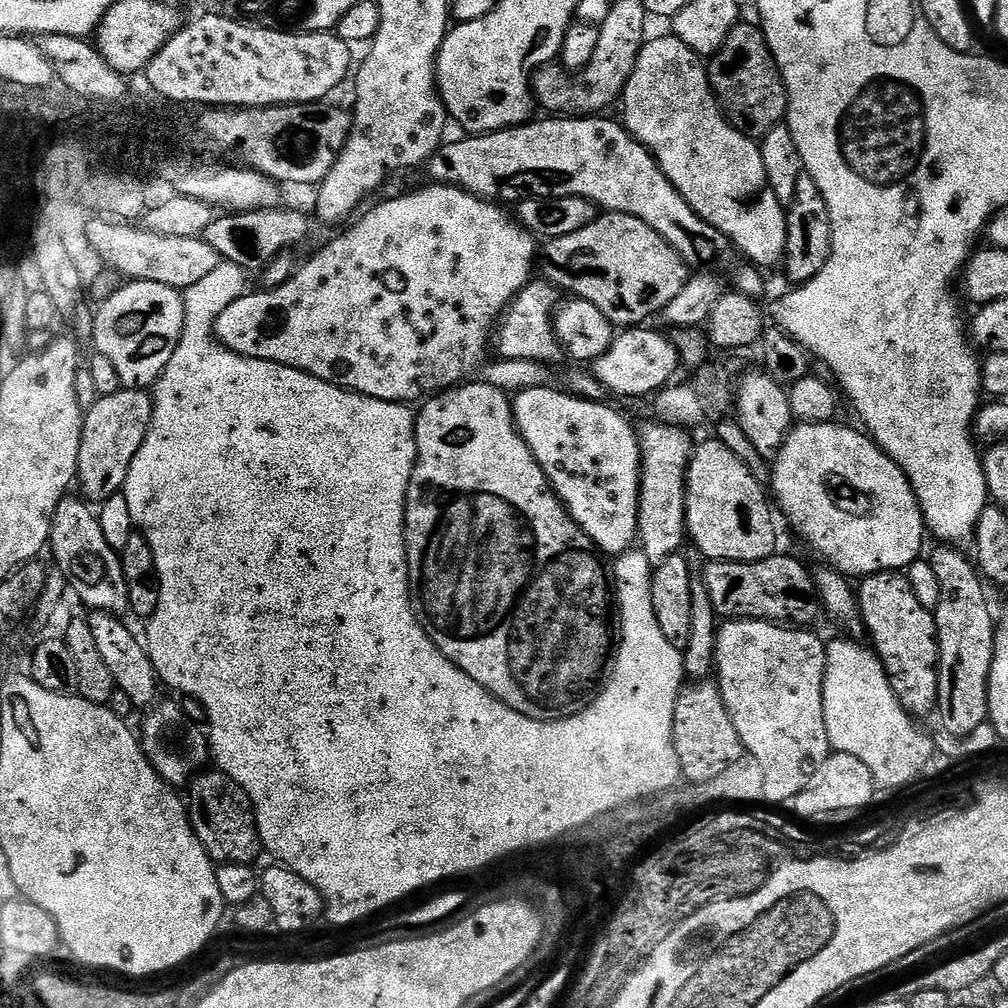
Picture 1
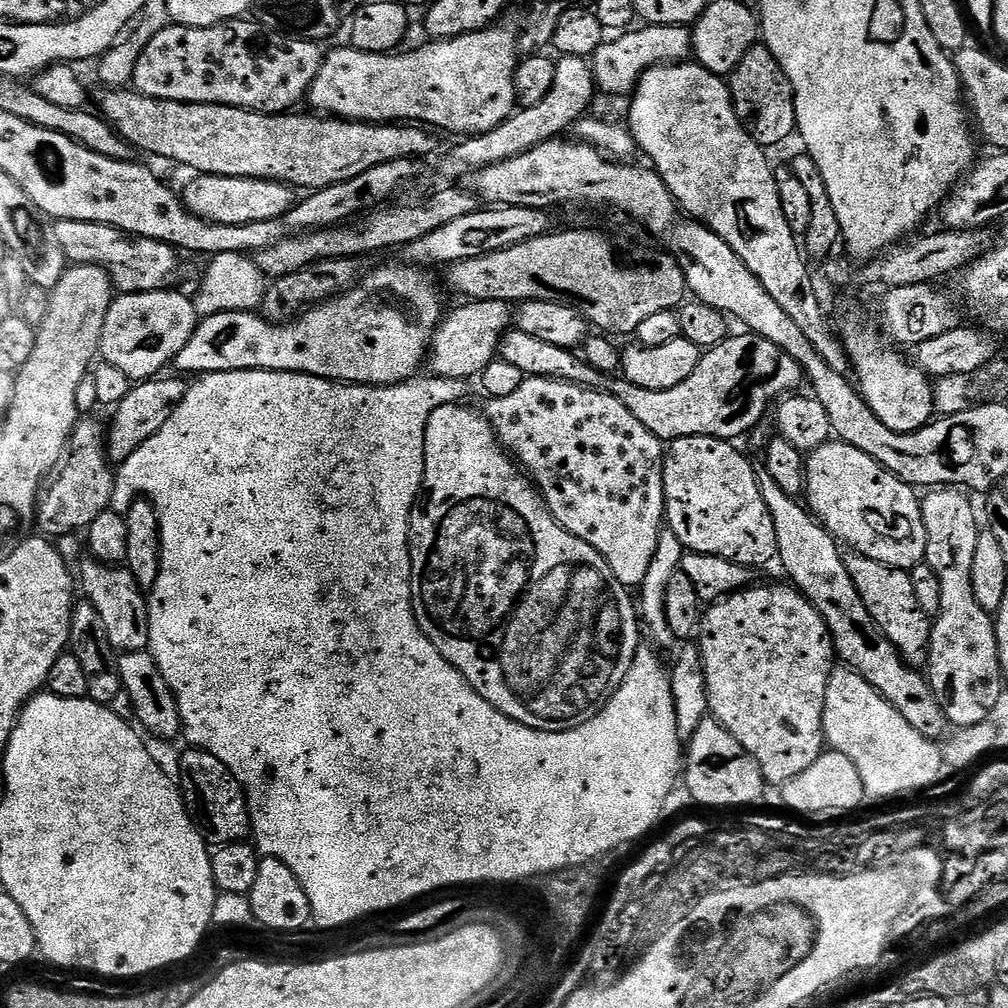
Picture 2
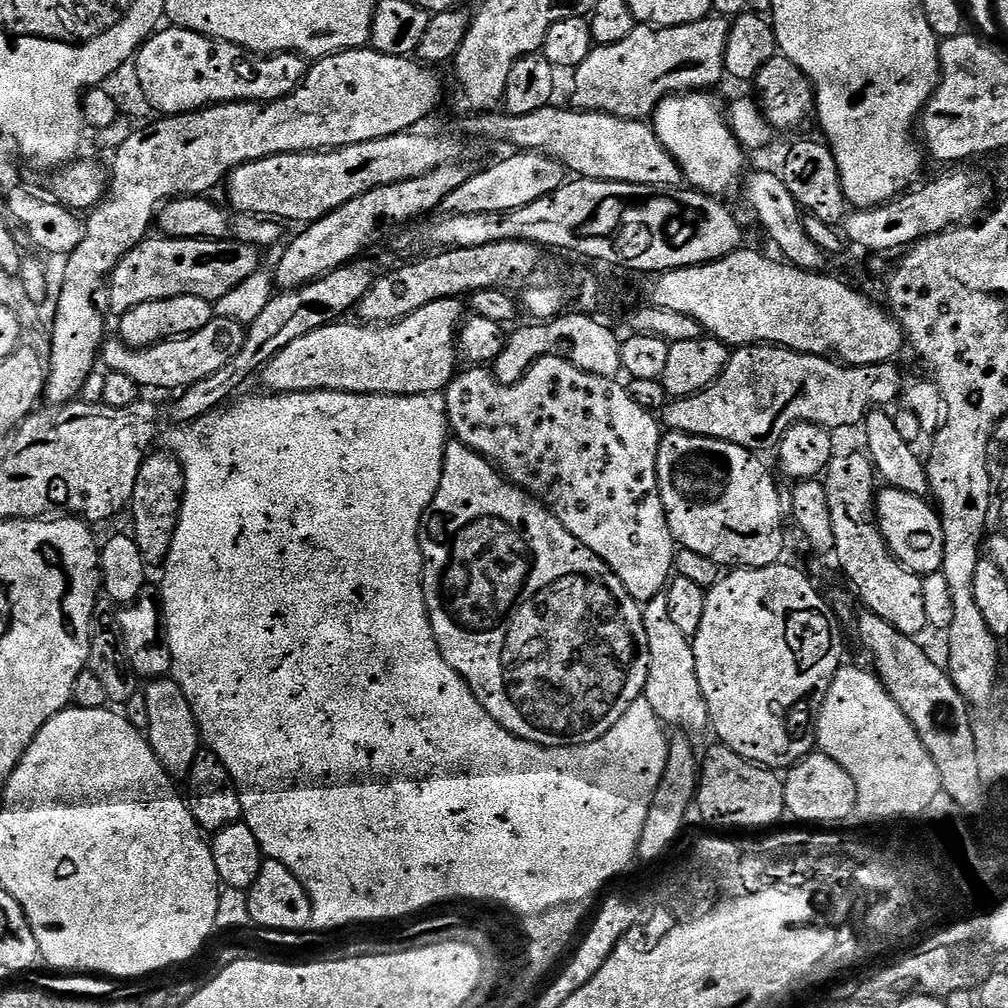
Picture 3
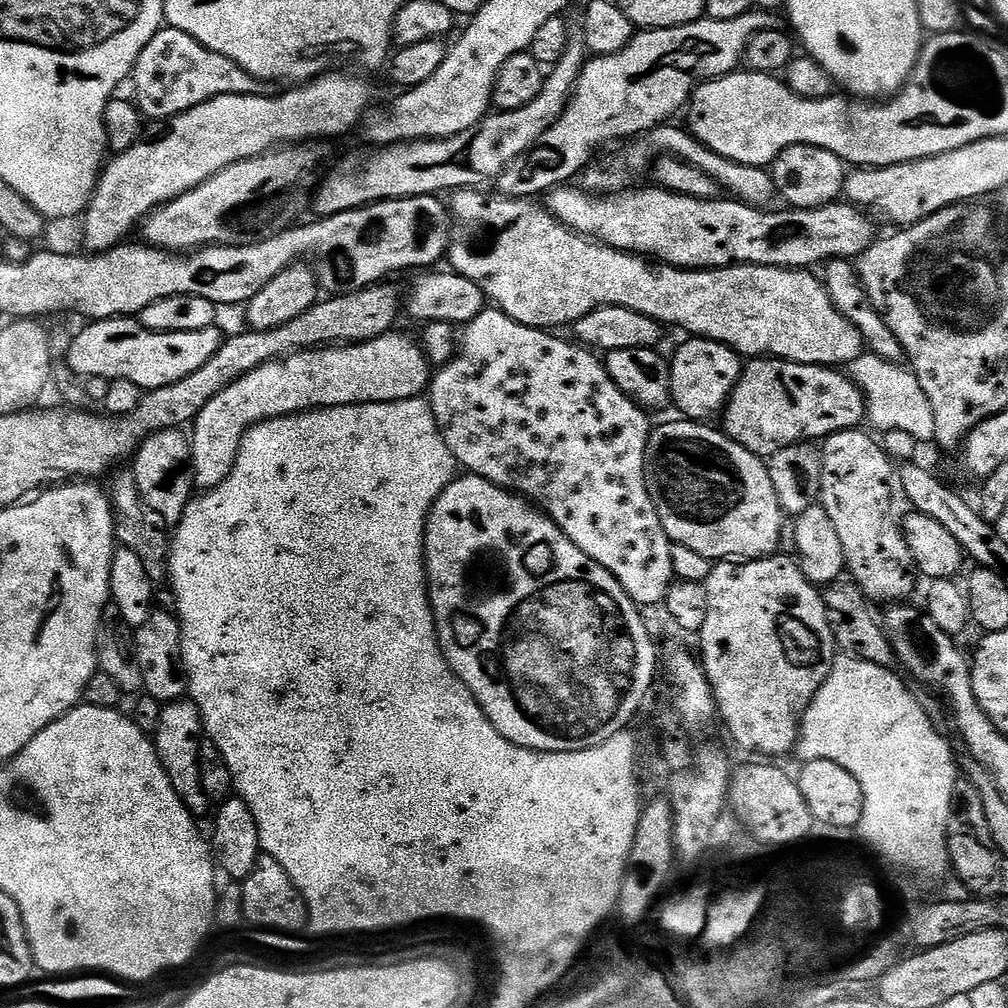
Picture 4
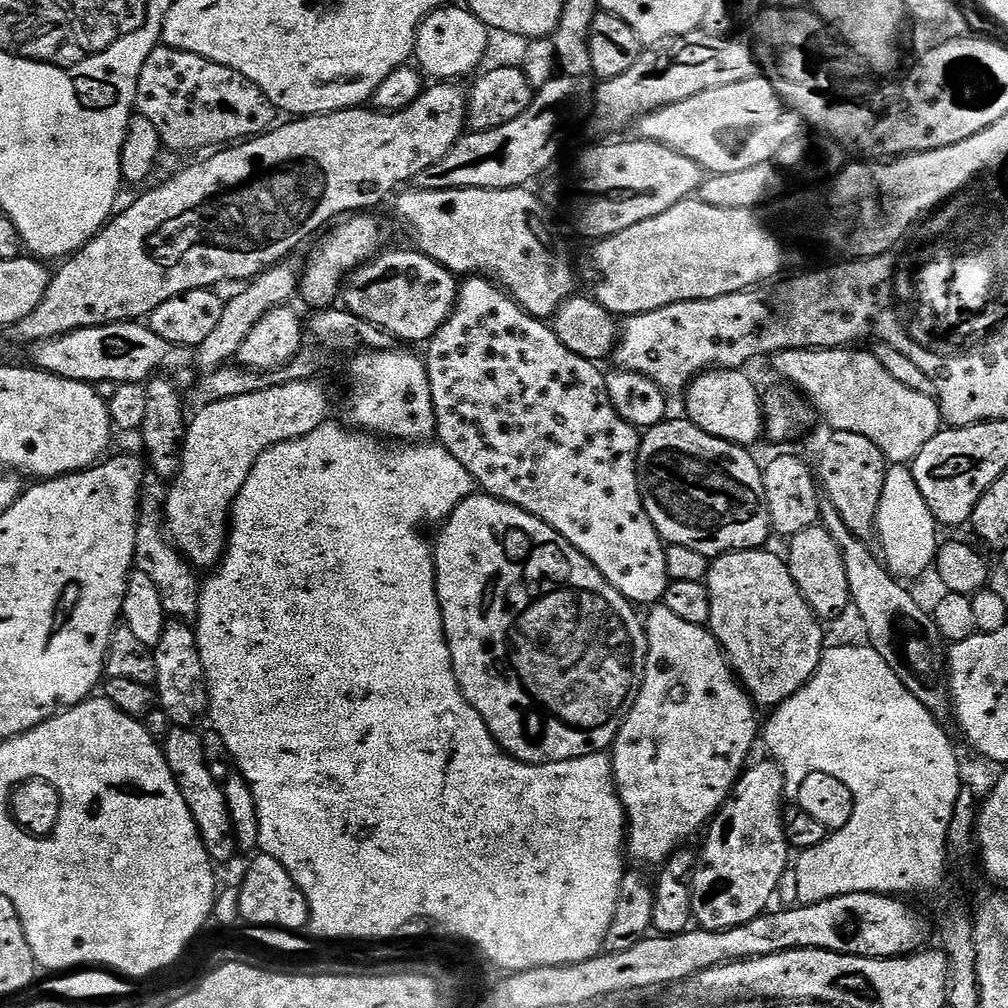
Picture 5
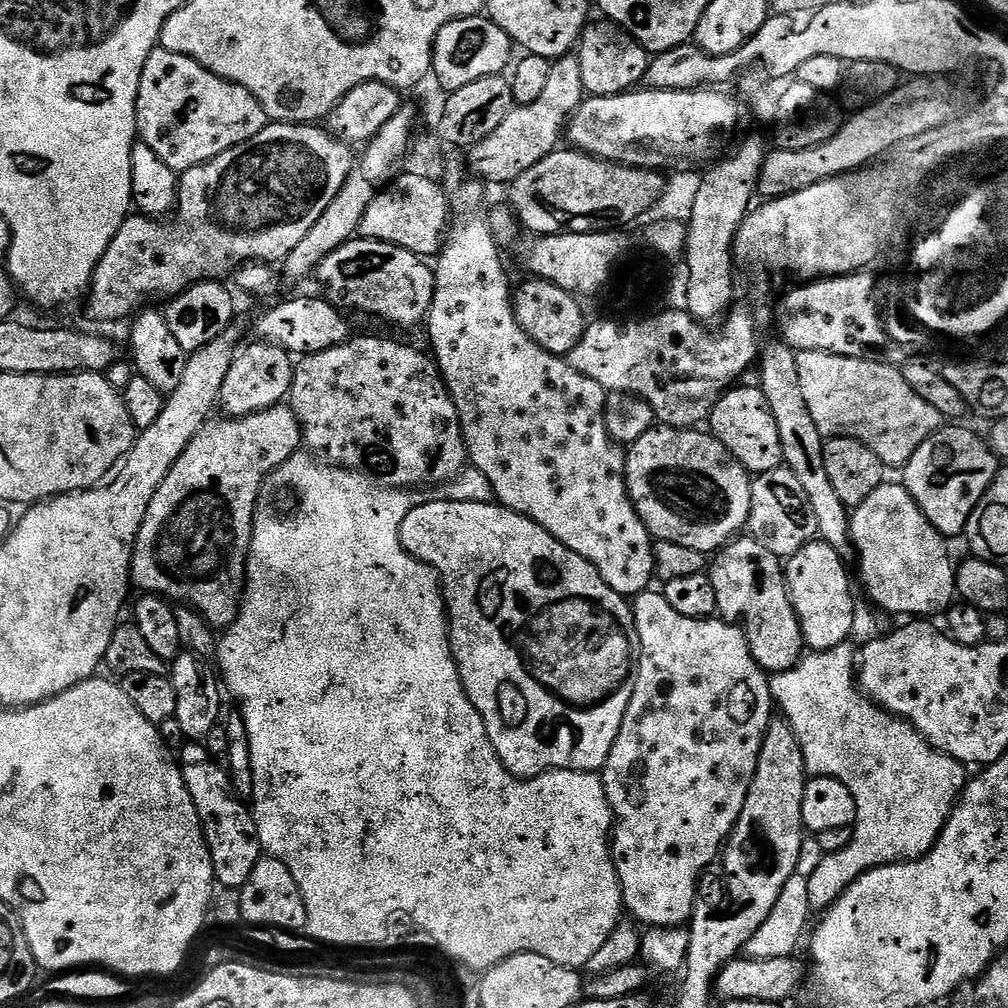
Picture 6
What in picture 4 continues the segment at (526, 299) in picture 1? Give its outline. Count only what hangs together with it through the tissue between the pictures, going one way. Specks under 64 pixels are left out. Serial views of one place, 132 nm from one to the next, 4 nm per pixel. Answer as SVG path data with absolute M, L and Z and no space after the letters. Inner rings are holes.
M399 330L386 332L365 344L321 346L266 362L226 386L197 414L190 428L195 487L207 490L221 484L234 466L242 438L263 420L310 412L313 408L414 400L429 384L430 365L423 348Z

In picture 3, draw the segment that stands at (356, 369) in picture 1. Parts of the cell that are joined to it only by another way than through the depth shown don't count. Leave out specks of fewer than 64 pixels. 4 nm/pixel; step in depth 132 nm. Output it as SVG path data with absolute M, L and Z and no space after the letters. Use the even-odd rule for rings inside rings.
M213 318L206 326L202 326L202 330L191 332L188 336L181 336L171 340L162 340L159 344L153 344L151 348L142 348L133 350L127 344L119 339L109 339L102 348L102 364L109 372L121 372L130 378L134 378L134 382L140 385L141 389L148 388L176 388L175 390L183 390L189 385L206 379L208 375L214 374L220 370L222 366L231 361L238 354L240 347L243 346L245 325L239 324L236 318Z

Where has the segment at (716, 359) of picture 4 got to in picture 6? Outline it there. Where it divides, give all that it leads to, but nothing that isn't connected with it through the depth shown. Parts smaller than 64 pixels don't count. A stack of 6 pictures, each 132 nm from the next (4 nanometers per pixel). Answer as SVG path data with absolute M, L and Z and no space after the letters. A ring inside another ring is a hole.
M758 386L740 387L729 388L713 406L710 431L749 473L759 474L779 468L784 464L782 438L778 438L778 422L774 414L770 414L770 406L766 402L764 392Z

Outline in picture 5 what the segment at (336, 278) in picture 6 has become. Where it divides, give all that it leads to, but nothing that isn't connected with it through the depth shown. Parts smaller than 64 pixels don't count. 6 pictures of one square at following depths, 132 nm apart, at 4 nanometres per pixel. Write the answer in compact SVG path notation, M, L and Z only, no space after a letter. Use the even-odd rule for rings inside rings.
M384 250L373 255L360 267L353 268L342 288L342 304L361 322L380 328L397 341L421 340L421 342L427 342L452 315L452 307L456 304L458 280L453 273L443 268L436 260L431 260L429 256L425 256L419 250L411 251L387 252Z

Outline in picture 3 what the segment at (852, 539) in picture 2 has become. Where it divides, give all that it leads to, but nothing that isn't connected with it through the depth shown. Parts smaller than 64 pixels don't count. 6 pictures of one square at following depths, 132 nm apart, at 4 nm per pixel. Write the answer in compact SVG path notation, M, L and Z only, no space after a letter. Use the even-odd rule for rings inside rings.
M885 487L877 495L874 520L889 550L908 569L923 578L944 567L944 531L939 511L925 497L906 494L897 488Z

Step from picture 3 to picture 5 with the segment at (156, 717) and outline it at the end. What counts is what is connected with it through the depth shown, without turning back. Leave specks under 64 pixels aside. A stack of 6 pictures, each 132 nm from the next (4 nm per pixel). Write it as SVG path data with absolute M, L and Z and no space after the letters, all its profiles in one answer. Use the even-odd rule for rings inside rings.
M179 726L169 727L168 737L162 740L164 757L178 782L178 790L182 790L182 798L186 798L186 806L190 806L190 814L194 814L194 822L198 826L198 834L206 846L209 856L213 861L228 860L232 855L237 855L238 845L232 831L230 810L226 806L226 794L221 781L216 780L213 765L206 762L201 733L192 728Z

